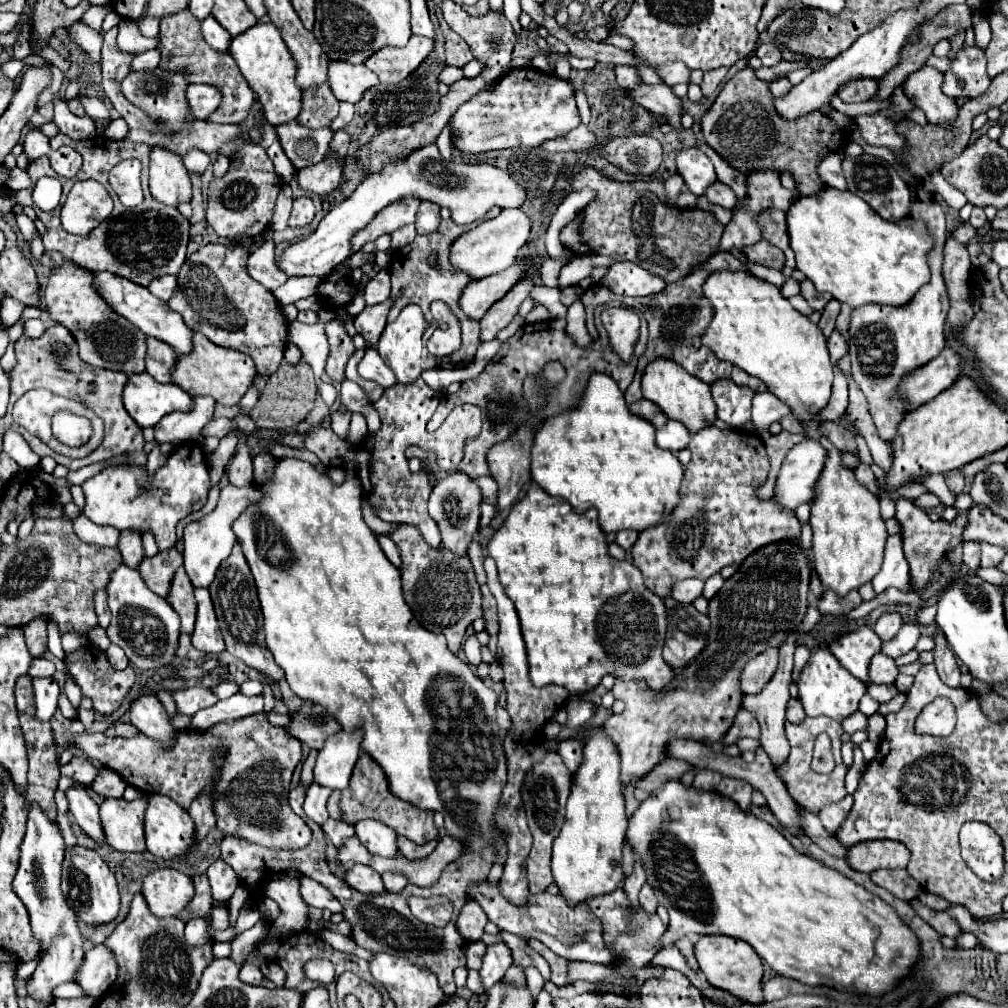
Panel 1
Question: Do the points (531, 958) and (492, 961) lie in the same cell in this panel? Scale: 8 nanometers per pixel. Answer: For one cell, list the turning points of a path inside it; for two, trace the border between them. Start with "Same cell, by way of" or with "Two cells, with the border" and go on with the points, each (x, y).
Two cells, with the border (501, 940), (505, 942), (505, 944), (507, 944), (507, 946), (511, 949), (514, 963)

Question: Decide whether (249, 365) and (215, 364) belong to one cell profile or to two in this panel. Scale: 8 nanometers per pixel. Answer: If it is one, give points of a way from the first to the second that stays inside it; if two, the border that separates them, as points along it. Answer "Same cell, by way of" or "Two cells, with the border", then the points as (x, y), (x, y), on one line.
Same cell, by way of (240, 368)

